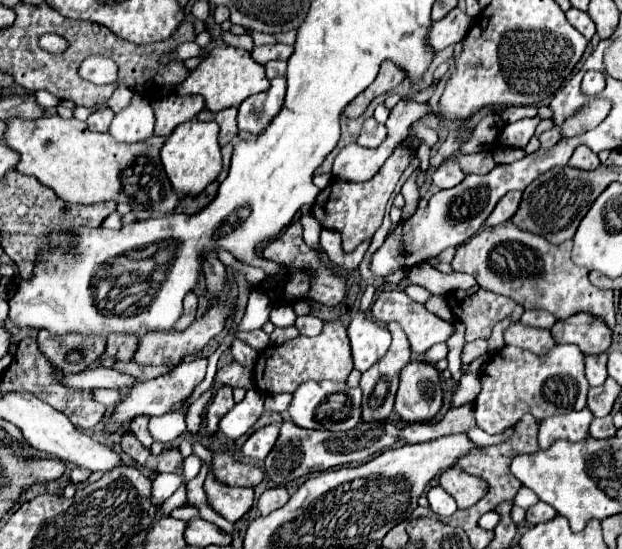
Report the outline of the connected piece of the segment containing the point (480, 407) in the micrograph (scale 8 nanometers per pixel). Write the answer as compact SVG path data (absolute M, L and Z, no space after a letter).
M504 345L488 359L488 365L480 373L480 383L482 389L476 397L474 417L476 425L490 435L504 433L526 413L542 421L552 415L580 411L586 407L590 387L584 377L584 355L576 345L554 345L554 349L544 355Z

